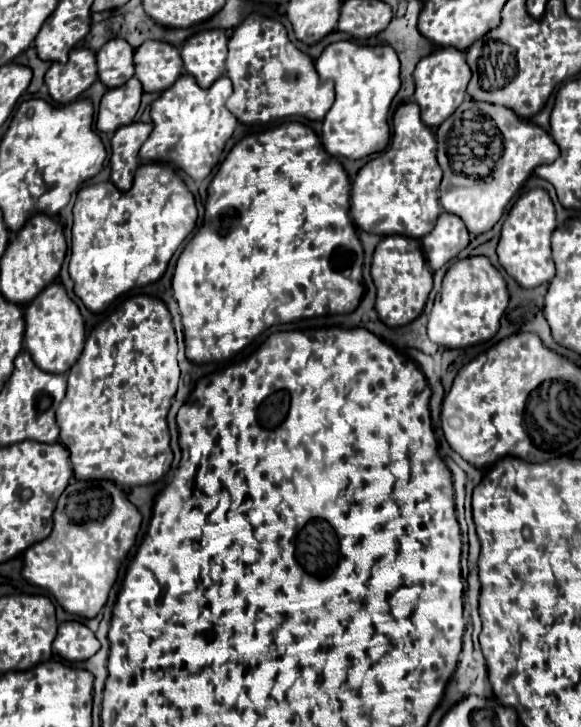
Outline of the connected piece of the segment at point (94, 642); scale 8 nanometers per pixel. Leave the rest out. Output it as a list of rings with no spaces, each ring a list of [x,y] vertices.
[[[63,622],[59,626],[53,650],[69,662],[83,662],[99,650],[99,640],[81,622]]]

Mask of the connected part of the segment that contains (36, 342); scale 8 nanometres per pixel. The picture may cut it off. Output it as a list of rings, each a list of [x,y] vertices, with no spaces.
[[[49,284],[27,308],[25,308],[25,346],[33,356],[33,362],[53,374],[65,374],[79,360],[85,344],[85,322],[77,304],[69,298],[63,284]]]

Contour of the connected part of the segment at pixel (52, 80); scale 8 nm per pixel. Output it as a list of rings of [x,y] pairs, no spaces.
[[[75,48],[69,54],[67,64],[53,62],[45,74],[49,94],[59,104],[73,102],[97,80],[95,54],[87,48]]]

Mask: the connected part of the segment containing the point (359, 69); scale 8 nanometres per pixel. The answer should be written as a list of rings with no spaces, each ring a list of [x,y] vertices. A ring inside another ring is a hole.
[[[333,42],[315,60],[315,68],[321,78],[335,82],[335,104],[323,118],[321,142],[331,156],[343,156],[349,160],[365,158],[387,146],[389,124],[387,112],[399,82],[399,58],[387,44],[359,46],[353,42]]]

